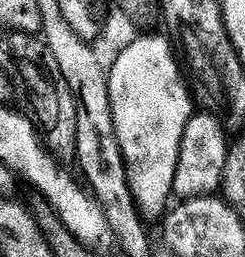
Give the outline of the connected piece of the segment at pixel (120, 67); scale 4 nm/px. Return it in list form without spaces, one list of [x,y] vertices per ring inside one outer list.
[[[153,33],[147,34],[146,37],[135,36],[129,46],[115,53],[113,66],[110,64],[107,69],[111,119],[125,165],[126,181],[142,218],[149,223],[164,218],[167,212],[169,197],[171,198],[173,193],[180,139],[189,117],[195,113],[193,101],[189,98],[189,89],[185,86],[186,78],[183,76],[182,66],[179,61],[177,66],[177,61],[173,58],[173,49],[169,46],[170,38],[165,37],[156,37]]]

